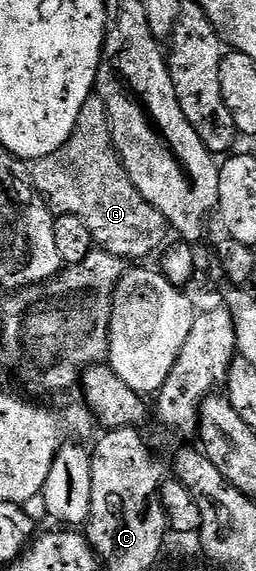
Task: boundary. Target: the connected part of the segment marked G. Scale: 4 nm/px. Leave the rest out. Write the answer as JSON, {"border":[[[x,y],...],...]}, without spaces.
{"border":[[[96,93],[83,103],[71,139],[30,168],[33,188],[53,216],[75,214],[87,226],[94,244],[124,261],[156,254],[167,241],[169,228],[159,210],[135,190],[113,145],[106,104]]]}

